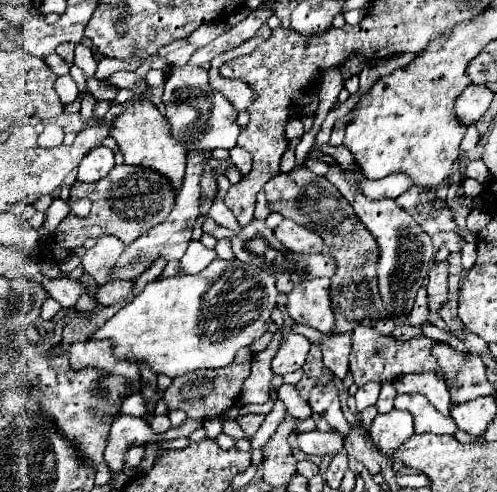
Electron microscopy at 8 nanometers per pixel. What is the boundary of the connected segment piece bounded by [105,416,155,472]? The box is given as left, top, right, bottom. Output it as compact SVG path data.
M119 416L113 420L107 446L105 446L105 462L113 472L123 468L123 454L131 446L143 446L145 442L155 440L153 430L135 416Z

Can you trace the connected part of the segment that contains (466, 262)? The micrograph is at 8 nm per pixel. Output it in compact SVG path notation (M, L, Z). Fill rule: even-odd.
M465 242L463 248L461 248L461 266L463 266L463 270L469 270L475 264L475 258L477 258L477 246Z

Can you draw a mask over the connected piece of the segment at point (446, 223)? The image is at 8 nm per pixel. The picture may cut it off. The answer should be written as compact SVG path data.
M411 186L411 188L409 188L407 192L403 192L395 202L397 202L405 212L409 212L409 214L413 216L413 220L415 220L429 236L433 236L433 234L437 234L437 232L443 232L443 230L457 230L457 224L453 222L451 210L447 208L447 204L445 204L445 208L443 208L443 202L435 196L435 192L433 192L431 188Z

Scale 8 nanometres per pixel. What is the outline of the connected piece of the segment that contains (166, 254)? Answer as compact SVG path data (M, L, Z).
M187 152L187 172L185 172L185 180L181 190L177 192L177 204L173 208L173 212L169 214L169 218L165 222L161 222L159 226L151 228L147 234L139 236L133 244L129 244L123 254L119 256L117 264L111 268L111 278L109 282L115 280L135 280L139 278L139 274L143 274L153 262L157 262L159 258L171 262L171 260L181 260L181 256L185 254L185 248L191 240L191 230L195 224L195 218L199 216L199 198L201 198L201 186L199 186L199 178L201 178L201 164L209 160L209 152Z

